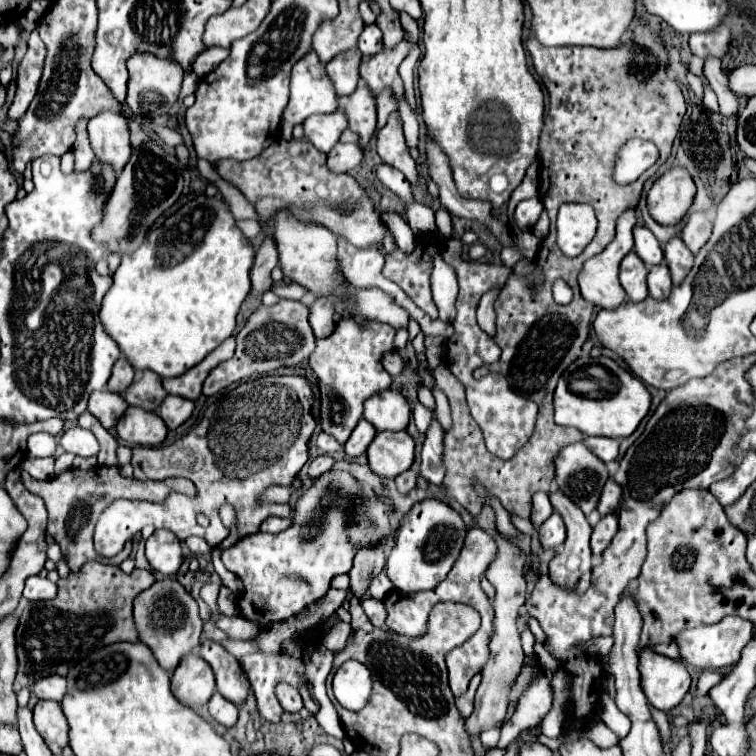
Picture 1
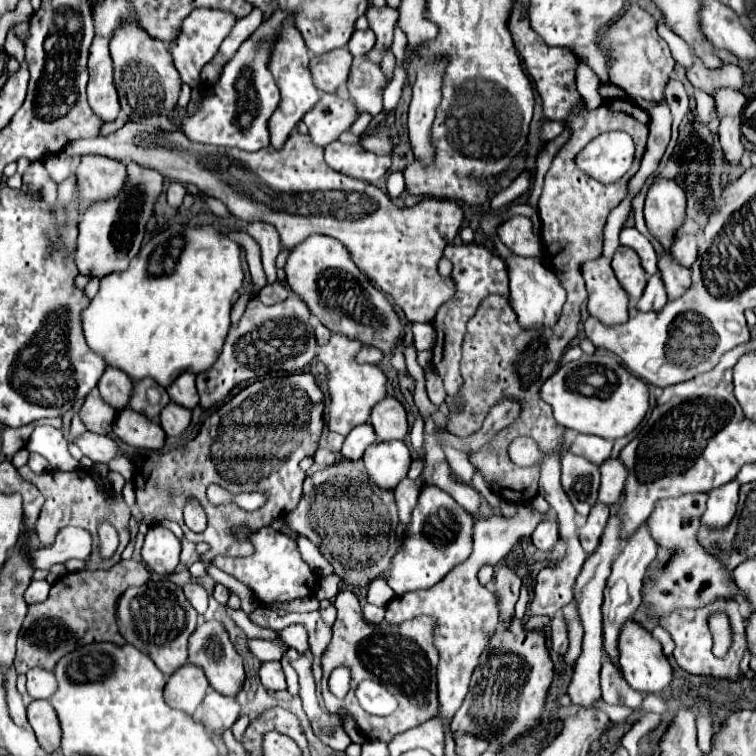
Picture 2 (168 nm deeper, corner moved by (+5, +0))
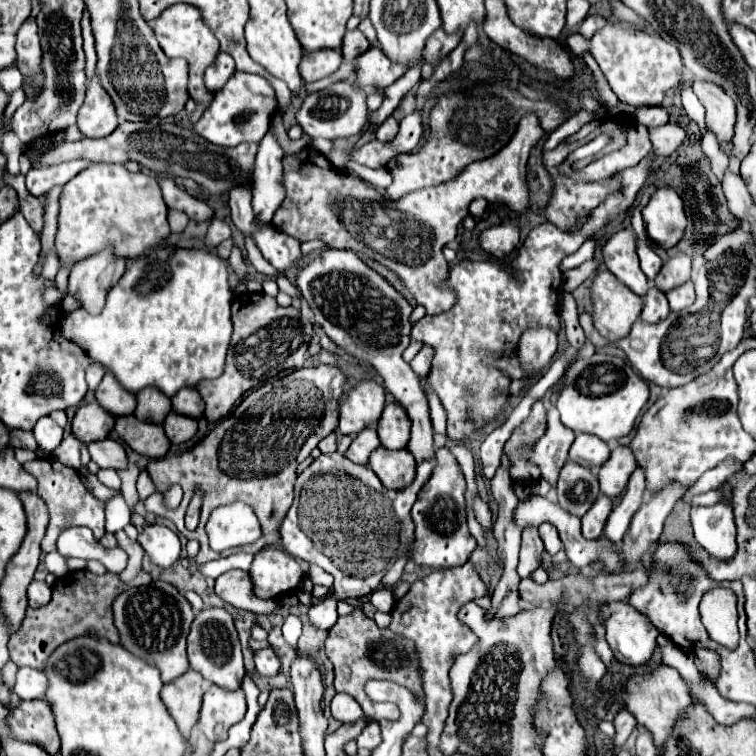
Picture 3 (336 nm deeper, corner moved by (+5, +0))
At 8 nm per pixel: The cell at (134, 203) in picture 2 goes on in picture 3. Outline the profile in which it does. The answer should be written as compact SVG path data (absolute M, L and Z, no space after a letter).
M106 247L84 261L72 265L68 289L70 295L80 299L82 309L90 313L98 313L104 305L108 289L116 285L116 281L126 271L126 259L116 257L112 247Z

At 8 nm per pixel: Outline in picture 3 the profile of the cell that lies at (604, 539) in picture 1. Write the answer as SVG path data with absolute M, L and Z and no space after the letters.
M600 495L596 499L596 505L582 517L582 535L586 539L598 539L604 529L604 521L608 519L608 513L612 511L612 499Z

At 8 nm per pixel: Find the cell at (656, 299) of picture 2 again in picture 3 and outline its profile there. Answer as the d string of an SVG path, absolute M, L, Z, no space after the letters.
M650 287L644 297L644 309L640 313L642 321L648 321L648 323L662 321L664 317L668 317L668 313L670 313L670 307L668 307L666 295L660 289Z

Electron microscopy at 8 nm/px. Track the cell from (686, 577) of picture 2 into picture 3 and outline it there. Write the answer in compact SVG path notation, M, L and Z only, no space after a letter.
M724 461L724 465L716 467L716 469L710 469L708 473L704 473L700 477L700 481L696 481L696 485L692 489L688 489L682 497L682 503L690 505L692 503L692 497L694 495L700 495L700 493L708 493L712 489L718 489L724 481L728 481L728 477L732 477L742 465L732 465L732 461Z

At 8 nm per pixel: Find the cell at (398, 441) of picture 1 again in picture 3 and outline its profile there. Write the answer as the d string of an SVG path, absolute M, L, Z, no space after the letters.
M380 445L372 451L368 465L386 489L402 489L416 477L416 459L406 449L392 451Z

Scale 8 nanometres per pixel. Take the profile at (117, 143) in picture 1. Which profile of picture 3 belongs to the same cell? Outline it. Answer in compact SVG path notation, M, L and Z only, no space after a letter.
M90 163L72 177L60 195L60 217L56 253L60 263L76 263L112 245L116 255L126 259L144 253L168 237L168 207L156 179L144 173L130 173L124 165Z

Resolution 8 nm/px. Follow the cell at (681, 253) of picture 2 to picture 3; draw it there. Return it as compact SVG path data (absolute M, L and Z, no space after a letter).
M676 251L672 257L666 259L666 263L662 265L654 283L660 291L666 293L668 289L674 289L676 285L682 285L684 281L688 281L690 271L692 271L692 259L686 253Z

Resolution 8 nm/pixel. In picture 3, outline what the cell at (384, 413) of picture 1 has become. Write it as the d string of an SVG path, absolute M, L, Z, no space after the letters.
M398 403L386 405L378 419L376 431L386 449L404 449L410 439L410 419L404 407Z

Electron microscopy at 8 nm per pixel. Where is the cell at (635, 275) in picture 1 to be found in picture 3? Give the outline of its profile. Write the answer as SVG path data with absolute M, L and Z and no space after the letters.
M630 229L614 233L602 247L602 257L606 267L636 295L644 297L648 291L648 279L638 265L636 239Z

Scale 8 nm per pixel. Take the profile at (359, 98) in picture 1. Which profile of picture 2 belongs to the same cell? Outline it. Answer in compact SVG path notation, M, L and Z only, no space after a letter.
M360 61L352 67L348 77L348 91L358 109L358 113L368 111L378 115L382 111L382 89L388 85L388 77L380 69L380 65L372 65L372 61Z

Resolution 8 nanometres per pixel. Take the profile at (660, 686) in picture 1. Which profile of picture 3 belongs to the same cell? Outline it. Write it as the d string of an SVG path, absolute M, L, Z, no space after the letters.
M622 601L602 605L600 609L604 609L606 641L614 657L630 667L648 665L658 637L658 629L648 621L648 617Z

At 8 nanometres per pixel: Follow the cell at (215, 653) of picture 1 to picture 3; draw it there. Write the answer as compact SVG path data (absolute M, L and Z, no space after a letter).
M210 607L196 615L190 635L188 635L188 661L190 661L192 669L200 671L202 677L212 681L214 685L228 689L228 691L240 689L246 671L244 671L244 663L242 663L238 633L234 629L234 621L228 611Z

